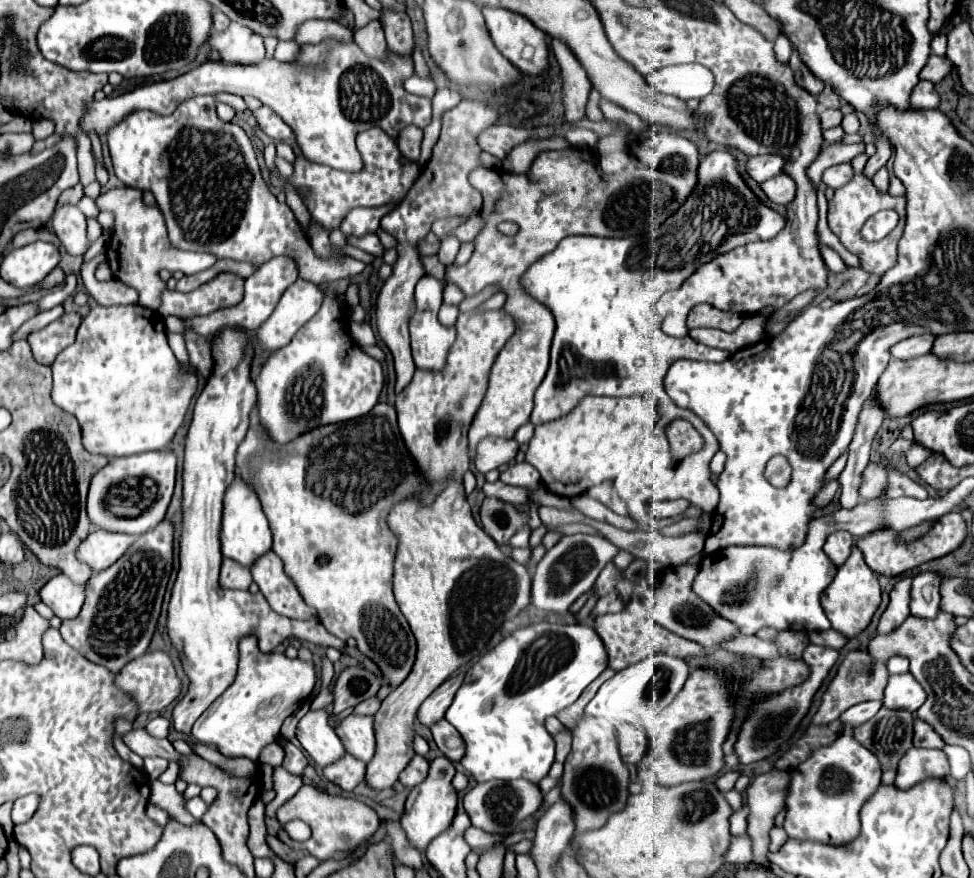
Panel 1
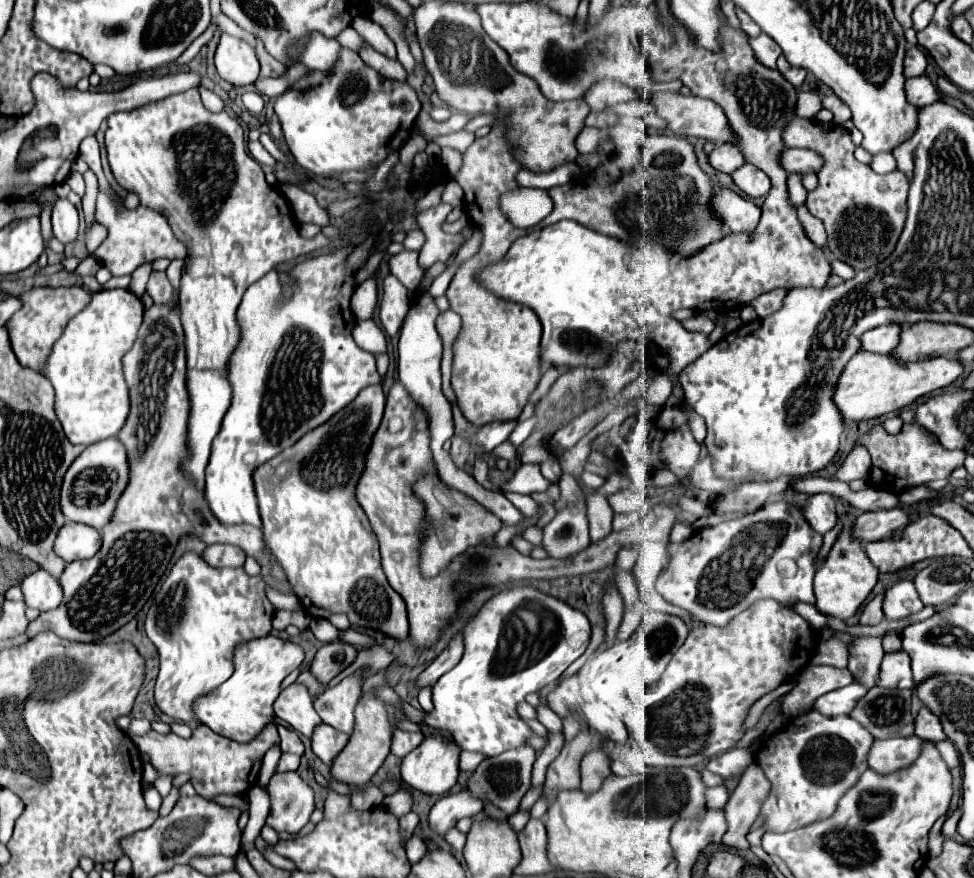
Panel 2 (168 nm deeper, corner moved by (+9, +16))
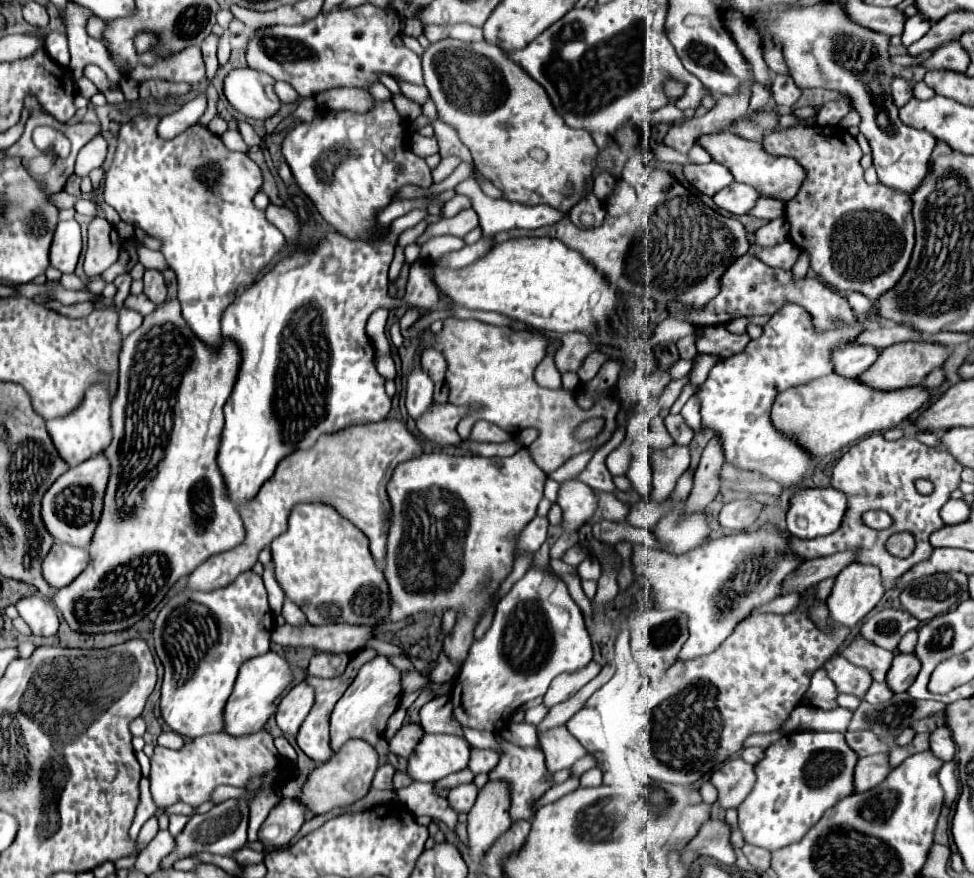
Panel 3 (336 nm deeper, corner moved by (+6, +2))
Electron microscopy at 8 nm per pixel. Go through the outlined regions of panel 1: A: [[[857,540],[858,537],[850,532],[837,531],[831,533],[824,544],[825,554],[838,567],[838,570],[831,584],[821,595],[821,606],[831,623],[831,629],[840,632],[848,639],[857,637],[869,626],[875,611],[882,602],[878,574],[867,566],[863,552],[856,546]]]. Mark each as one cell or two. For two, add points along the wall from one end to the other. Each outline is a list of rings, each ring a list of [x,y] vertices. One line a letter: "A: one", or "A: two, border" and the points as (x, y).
A: two, border (855, 536), (852, 539), (851, 551), (848, 557), (838, 567)

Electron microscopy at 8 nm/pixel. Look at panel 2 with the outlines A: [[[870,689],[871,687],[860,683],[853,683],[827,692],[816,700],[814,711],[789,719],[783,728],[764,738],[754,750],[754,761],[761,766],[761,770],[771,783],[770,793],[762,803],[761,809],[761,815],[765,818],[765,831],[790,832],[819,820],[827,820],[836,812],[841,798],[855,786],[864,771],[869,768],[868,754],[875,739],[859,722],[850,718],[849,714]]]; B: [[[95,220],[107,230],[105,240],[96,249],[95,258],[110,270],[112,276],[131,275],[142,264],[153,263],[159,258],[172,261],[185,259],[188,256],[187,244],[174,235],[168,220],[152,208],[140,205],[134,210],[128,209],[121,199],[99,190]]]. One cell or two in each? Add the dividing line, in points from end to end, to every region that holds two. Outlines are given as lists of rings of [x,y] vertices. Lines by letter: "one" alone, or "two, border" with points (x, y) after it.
A: two, border (814, 711), (816, 710), (829, 716), (848, 715)
B: one

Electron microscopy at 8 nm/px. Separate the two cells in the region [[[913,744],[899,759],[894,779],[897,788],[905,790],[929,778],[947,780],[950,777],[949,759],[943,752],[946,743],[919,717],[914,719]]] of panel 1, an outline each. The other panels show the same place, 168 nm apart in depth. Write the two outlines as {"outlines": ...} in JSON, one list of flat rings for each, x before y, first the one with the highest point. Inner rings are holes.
{"outlines":[[[919,717,914,719,913,744,914,747,930,749,943,749,946,745,943,738,935,732,935,729]],[[911,747,899,759,894,785,905,790,929,778,949,777,949,759,943,749]]]}

